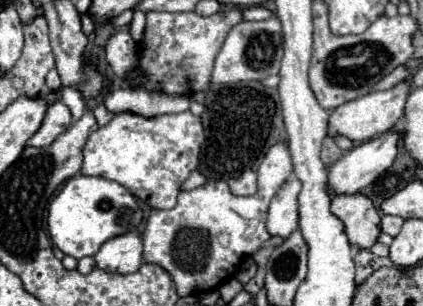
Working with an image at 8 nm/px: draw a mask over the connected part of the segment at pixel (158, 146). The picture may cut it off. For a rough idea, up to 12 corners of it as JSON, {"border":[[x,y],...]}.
{"border":[[115,114],[81,174],[173,208],[199,168],[201,118]]}

